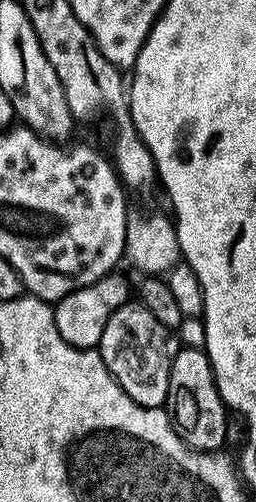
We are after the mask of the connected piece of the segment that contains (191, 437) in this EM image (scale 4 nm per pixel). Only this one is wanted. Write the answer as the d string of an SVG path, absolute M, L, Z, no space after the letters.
M183 347L177 353L173 361L173 369L169 373L169 414L174 422L176 431L180 437L187 442L187 446L193 451L213 451L218 452L219 447L227 439L227 415L228 408L225 406L221 393L215 384L215 374L211 368L211 363L207 360L206 350L198 347Z

